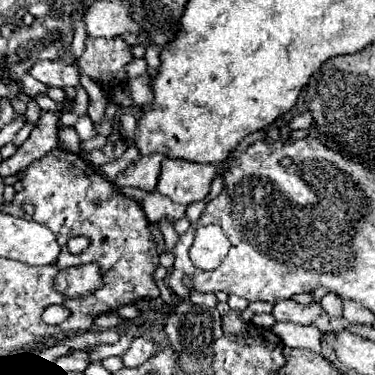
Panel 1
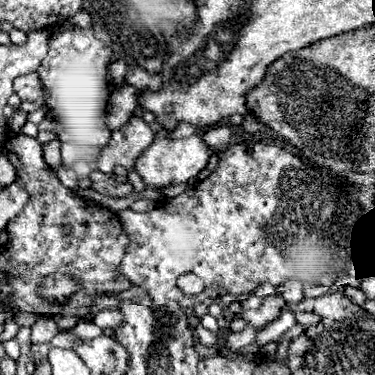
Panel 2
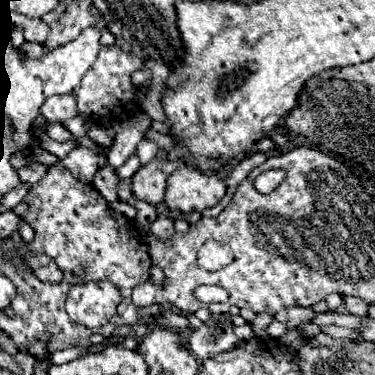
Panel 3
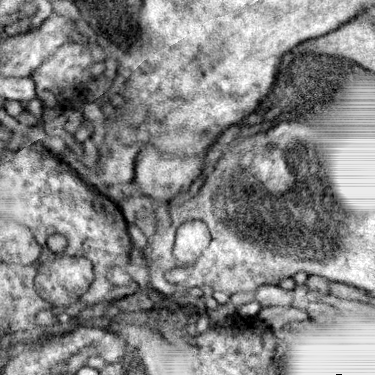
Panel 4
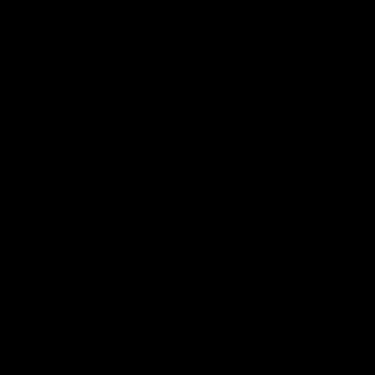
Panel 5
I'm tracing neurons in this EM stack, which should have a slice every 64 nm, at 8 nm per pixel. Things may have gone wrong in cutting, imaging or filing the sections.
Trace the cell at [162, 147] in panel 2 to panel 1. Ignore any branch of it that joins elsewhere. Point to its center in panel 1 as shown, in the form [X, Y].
[185, 182]

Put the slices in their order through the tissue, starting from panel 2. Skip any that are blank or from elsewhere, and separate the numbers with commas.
2, 3, 4, 1

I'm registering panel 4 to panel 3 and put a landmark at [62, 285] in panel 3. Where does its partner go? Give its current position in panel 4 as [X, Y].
[32, 259]

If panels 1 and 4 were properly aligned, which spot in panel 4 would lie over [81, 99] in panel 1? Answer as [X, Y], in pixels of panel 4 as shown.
[35, 108]

